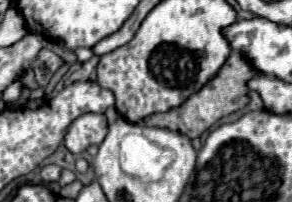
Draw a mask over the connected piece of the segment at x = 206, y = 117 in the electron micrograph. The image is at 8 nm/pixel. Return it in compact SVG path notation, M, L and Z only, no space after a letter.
M233 51L227 59L227 63L221 67L219 75L215 79L211 79L211 83L207 83L207 87L203 87L203 91L191 95L191 99L187 99L187 103L183 103L183 107L177 107L175 111L167 111L163 115L151 115L145 119L145 123L149 127L167 127L171 131L183 133L189 139L201 137L205 131L211 129L211 125L215 125L221 117L231 115L239 109L243 109L249 103L249 87L247 83L255 77L255 75L263 75L259 73L249 59L245 59L243 53Z

